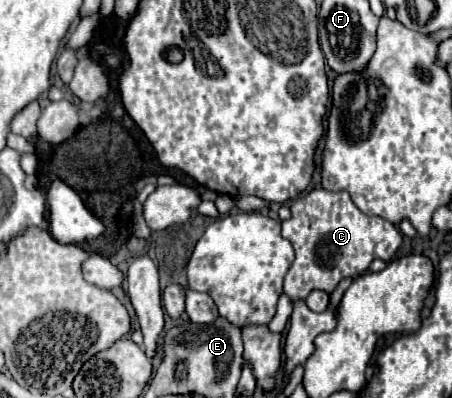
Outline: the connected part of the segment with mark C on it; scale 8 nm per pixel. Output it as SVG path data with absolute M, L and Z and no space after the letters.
M314 189L310 193L298 197L292 203L290 211L292 211L292 217L282 223L282 237L288 239L294 247L294 251L296 251L296 259L294 259L288 275L284 277L284 293L290 297L292 303L298 303L300 299L304 301L316 289L332 293L344 277L354 279L354 277L362 275L374 259L390 261L392 255L396 253L396 249L402 243L402 233L396 225L392 225L392 223L388 223L386 219L380 219L380 217L364 215L352 203L352 199L346 191L332 193L332 191L326 191L326 189Z

